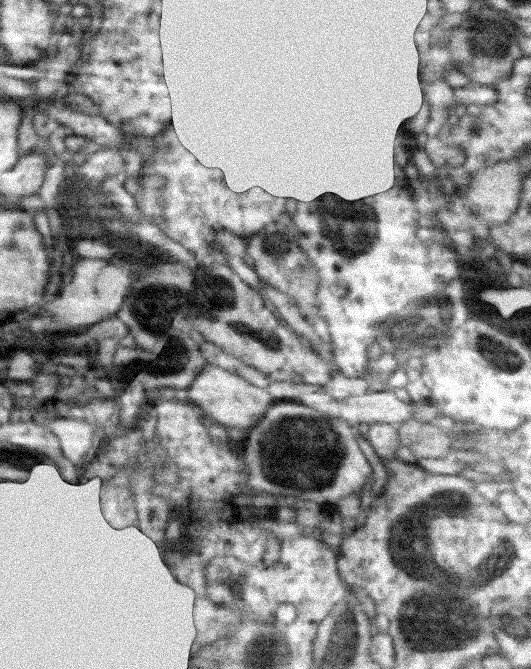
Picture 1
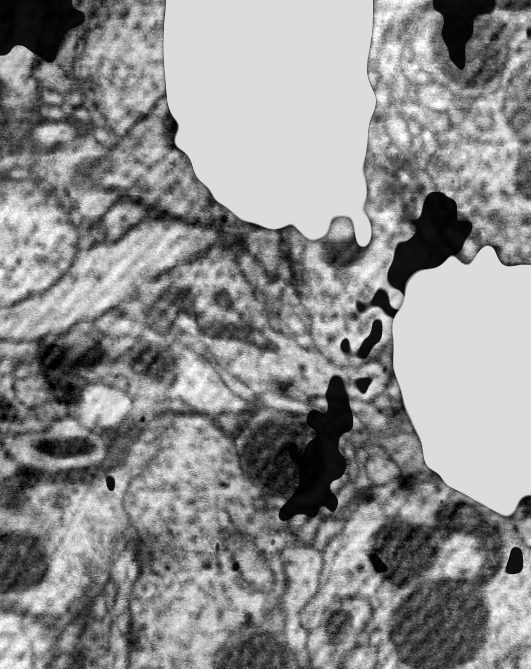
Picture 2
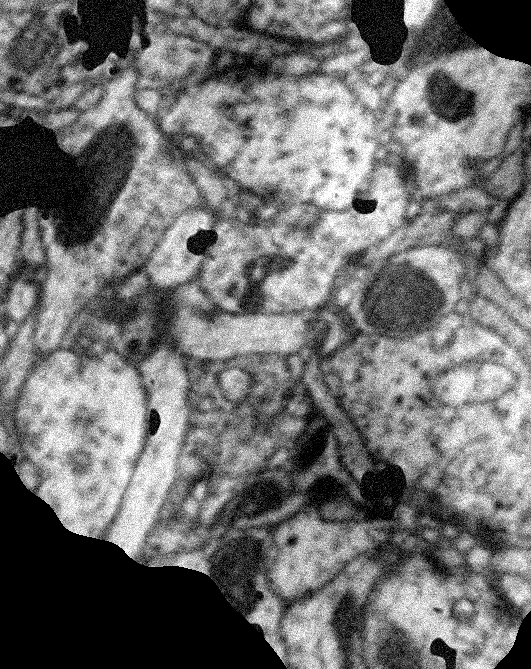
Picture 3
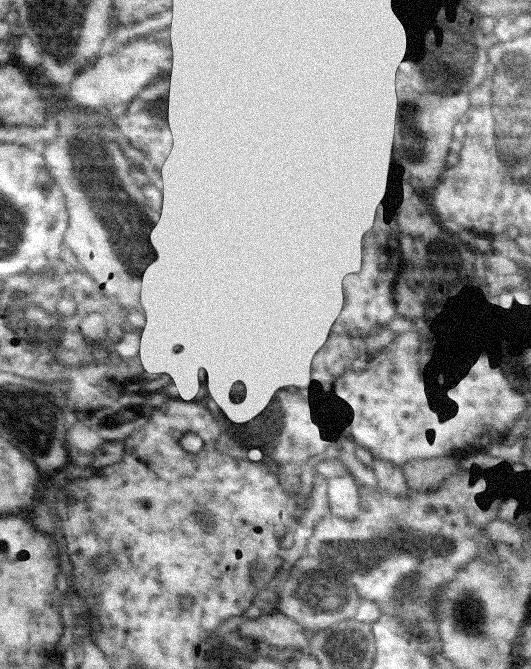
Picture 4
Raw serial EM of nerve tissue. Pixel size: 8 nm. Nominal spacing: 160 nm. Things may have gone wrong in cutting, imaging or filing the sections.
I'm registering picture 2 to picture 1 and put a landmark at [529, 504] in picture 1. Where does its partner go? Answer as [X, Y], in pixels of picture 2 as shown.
[521, 517]

